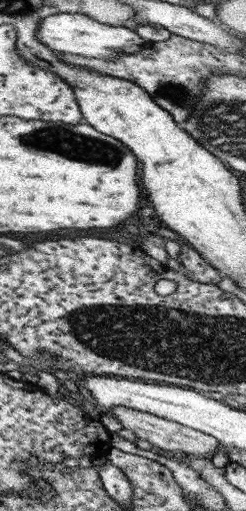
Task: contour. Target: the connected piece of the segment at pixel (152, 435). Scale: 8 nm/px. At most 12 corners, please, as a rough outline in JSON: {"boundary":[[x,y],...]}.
{"boundary":[[110,407],[155,451],[211,459],[216,438],[154,414]]}

